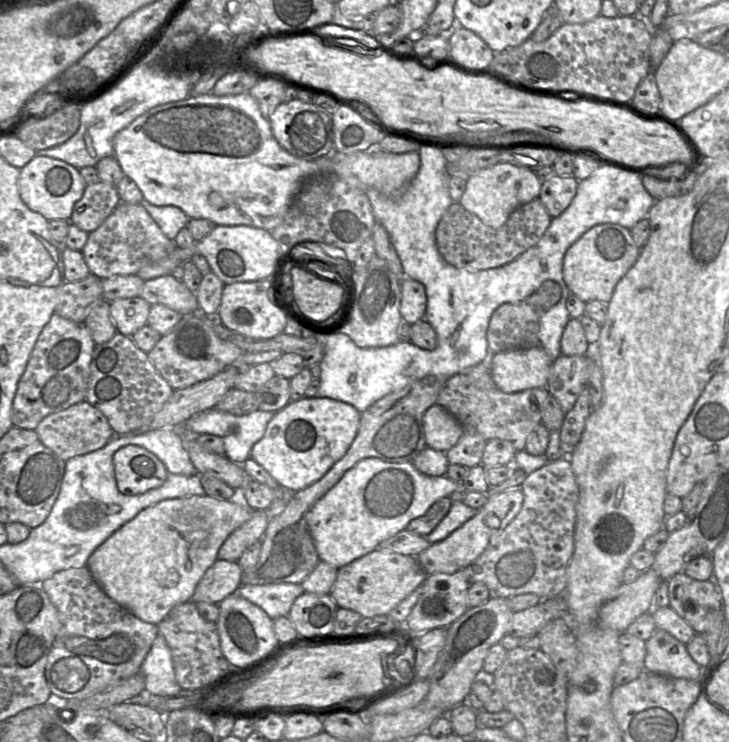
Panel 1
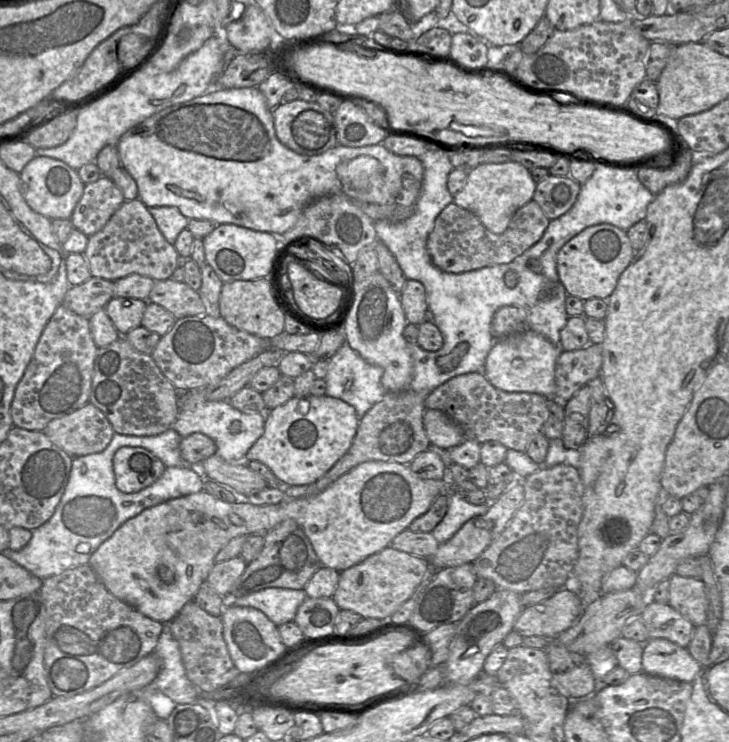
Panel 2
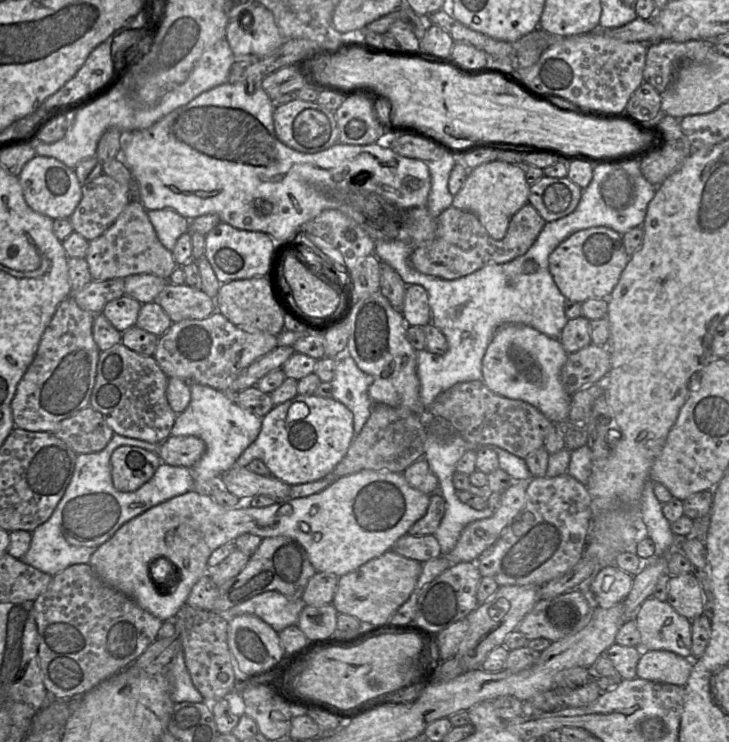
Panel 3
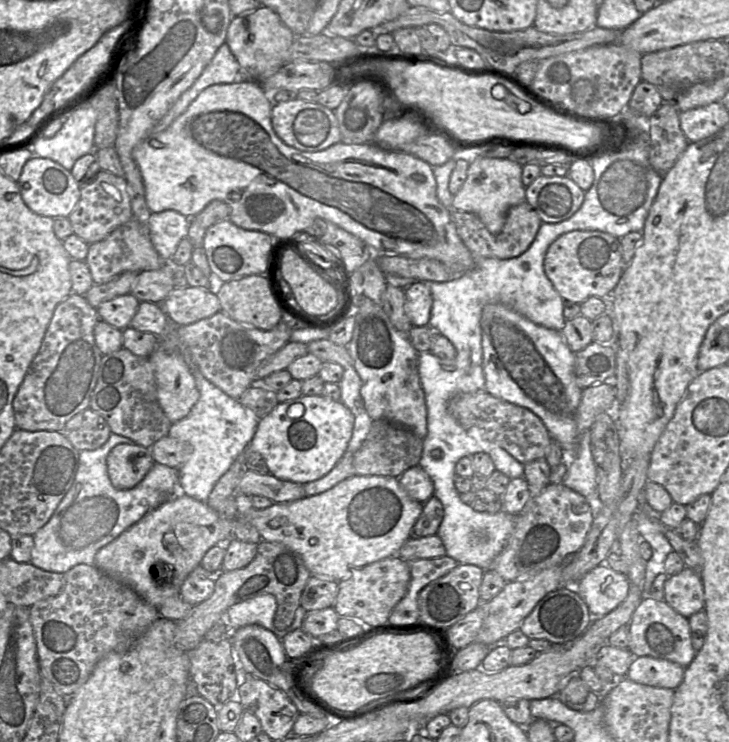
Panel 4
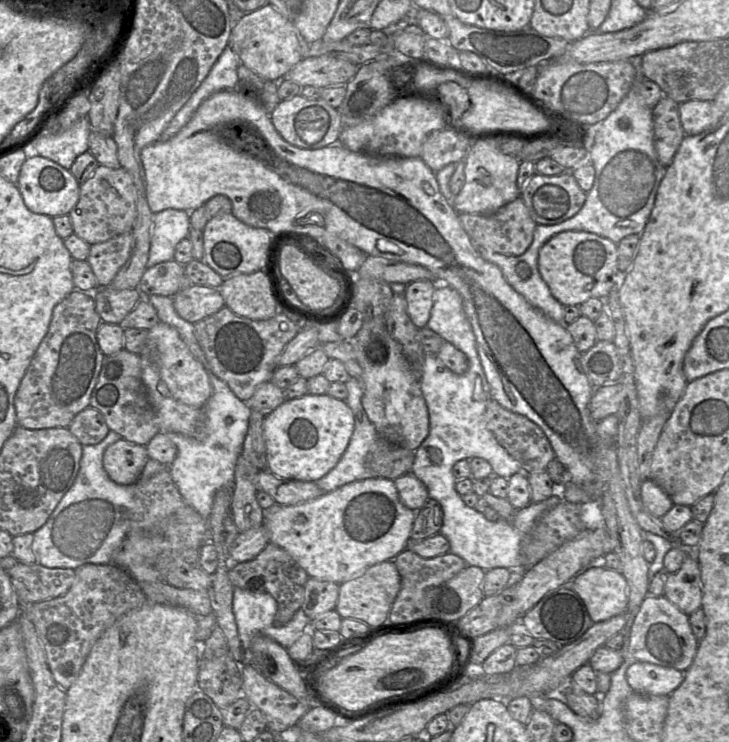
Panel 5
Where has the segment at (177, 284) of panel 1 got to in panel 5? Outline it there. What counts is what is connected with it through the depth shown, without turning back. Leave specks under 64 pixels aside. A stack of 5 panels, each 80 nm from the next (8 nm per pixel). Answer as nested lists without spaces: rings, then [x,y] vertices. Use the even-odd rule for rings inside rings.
[[[199,285],[178,291],[172,299],[178,316],[192,324],[215,314],[225,306],[217,288]]]

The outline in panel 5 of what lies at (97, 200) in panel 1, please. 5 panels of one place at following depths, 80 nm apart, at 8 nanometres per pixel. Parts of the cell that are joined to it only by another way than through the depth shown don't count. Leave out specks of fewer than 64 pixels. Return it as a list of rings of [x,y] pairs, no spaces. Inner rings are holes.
[[[99,165],[93,175],[80,184],[79,200],[68,216],[73,233],[89,245],[132,232],[136,219],[136,189],[132,176],[122,167],[113,169]]]

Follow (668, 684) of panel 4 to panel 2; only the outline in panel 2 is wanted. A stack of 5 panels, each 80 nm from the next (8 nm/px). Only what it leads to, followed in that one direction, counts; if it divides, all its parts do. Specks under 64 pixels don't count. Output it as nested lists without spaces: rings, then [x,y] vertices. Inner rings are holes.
[[[650,639],[644,645],[642,672],[692,683],[701,665],[691,656],[687,648],[664,639]]]

